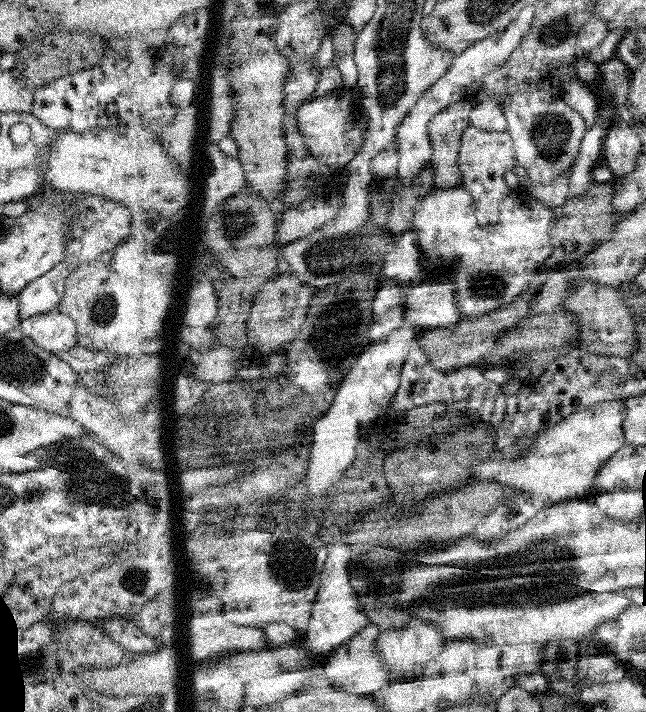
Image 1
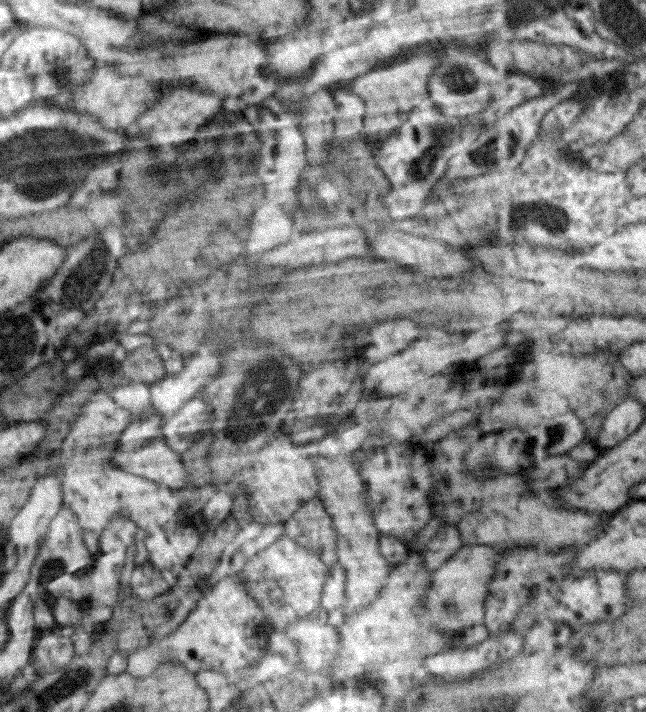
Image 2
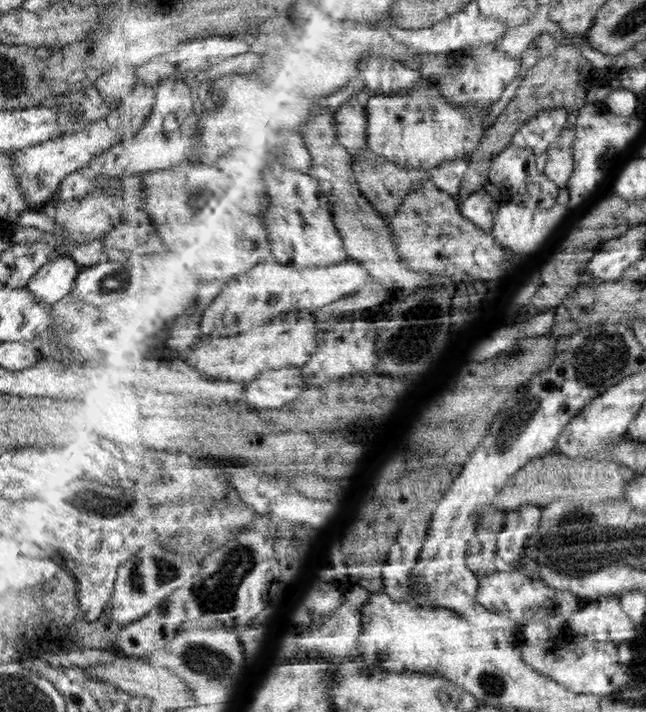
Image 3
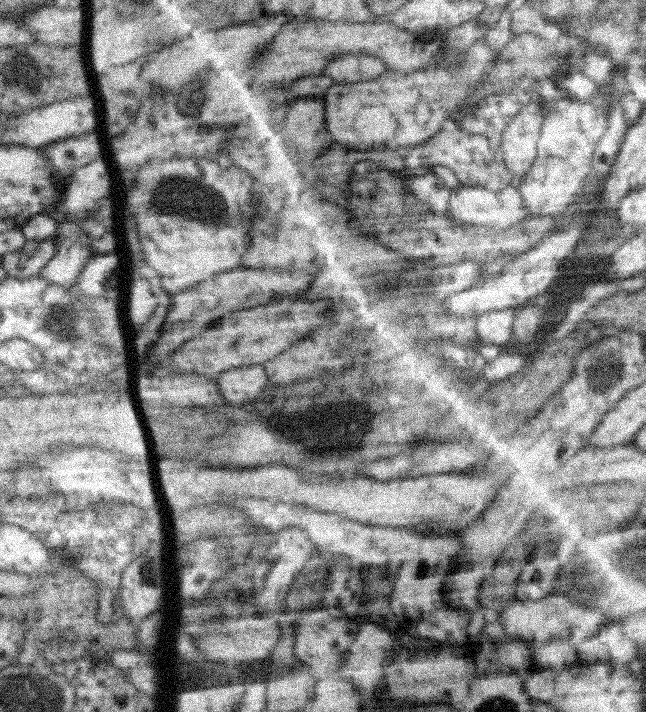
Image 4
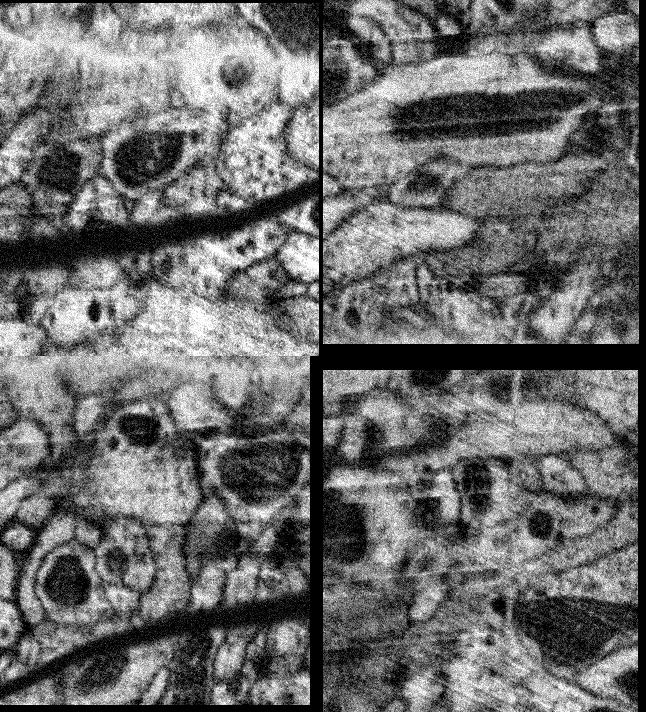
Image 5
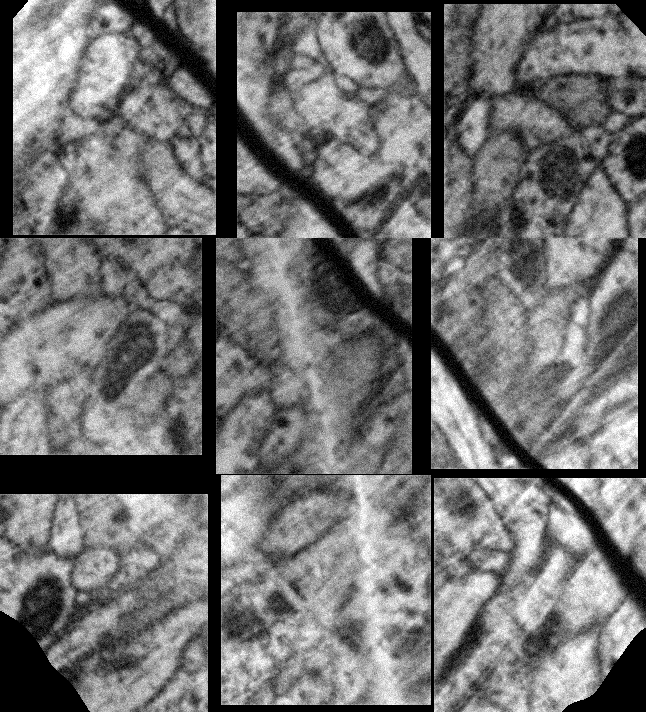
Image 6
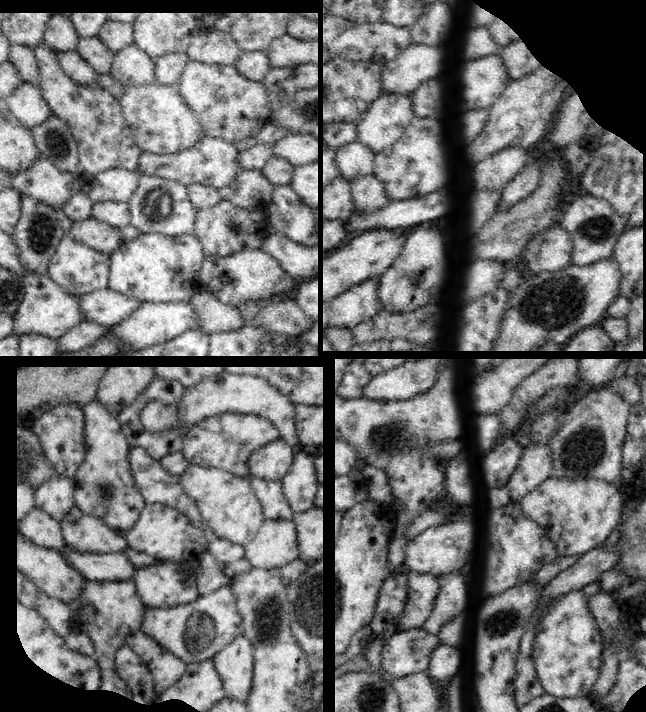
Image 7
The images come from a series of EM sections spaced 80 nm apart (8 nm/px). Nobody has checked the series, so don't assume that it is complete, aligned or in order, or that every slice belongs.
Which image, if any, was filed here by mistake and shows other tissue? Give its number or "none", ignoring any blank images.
7

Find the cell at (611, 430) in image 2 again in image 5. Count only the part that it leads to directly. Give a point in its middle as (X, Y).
(299, 80)

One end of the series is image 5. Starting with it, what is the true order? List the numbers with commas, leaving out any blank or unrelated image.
5, 1, 6, 2, 3, 4

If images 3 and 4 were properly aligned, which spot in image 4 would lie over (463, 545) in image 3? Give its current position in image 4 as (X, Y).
(478, 578)

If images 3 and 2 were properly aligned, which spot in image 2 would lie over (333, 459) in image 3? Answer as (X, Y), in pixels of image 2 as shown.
(331, 278)

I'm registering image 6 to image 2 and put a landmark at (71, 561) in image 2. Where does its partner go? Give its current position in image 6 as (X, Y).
(369, 69)

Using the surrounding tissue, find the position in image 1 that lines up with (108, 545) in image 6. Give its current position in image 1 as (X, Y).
(64, 325)

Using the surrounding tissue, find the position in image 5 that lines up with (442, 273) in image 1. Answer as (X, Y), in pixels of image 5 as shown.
(173, 443)

